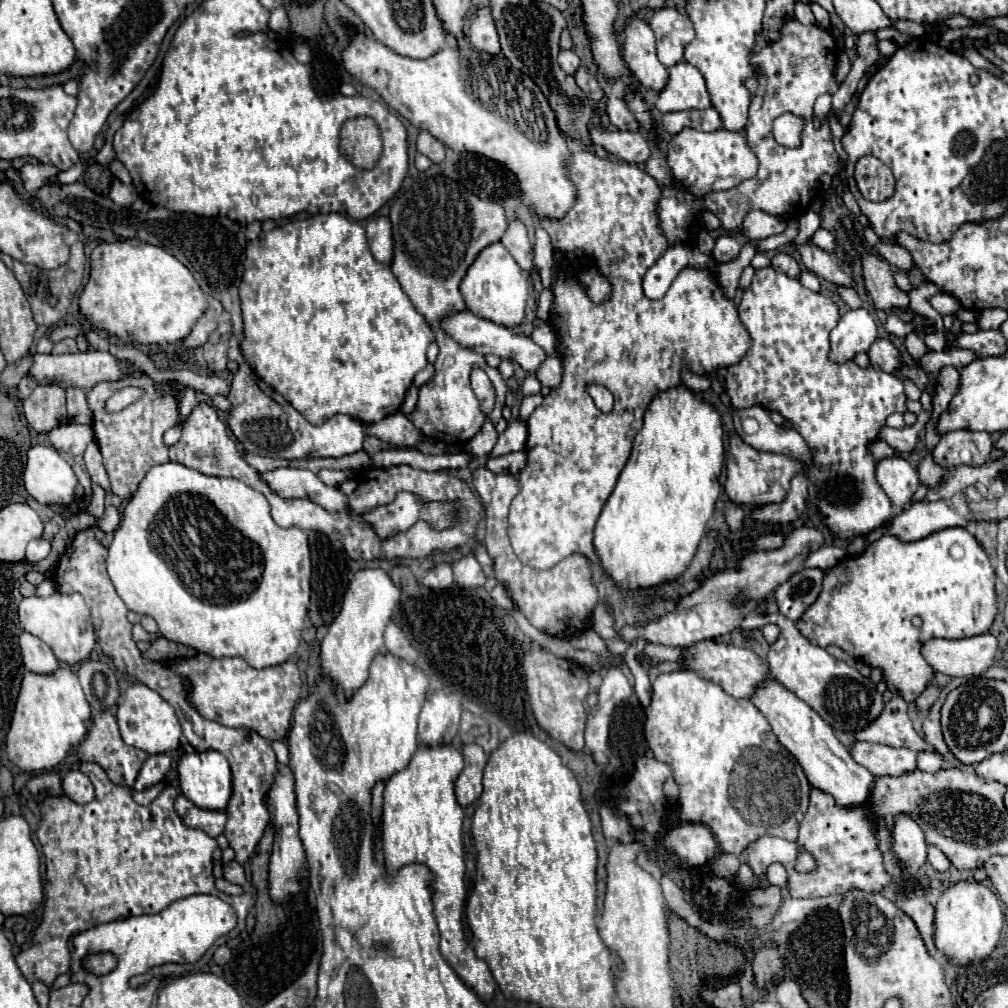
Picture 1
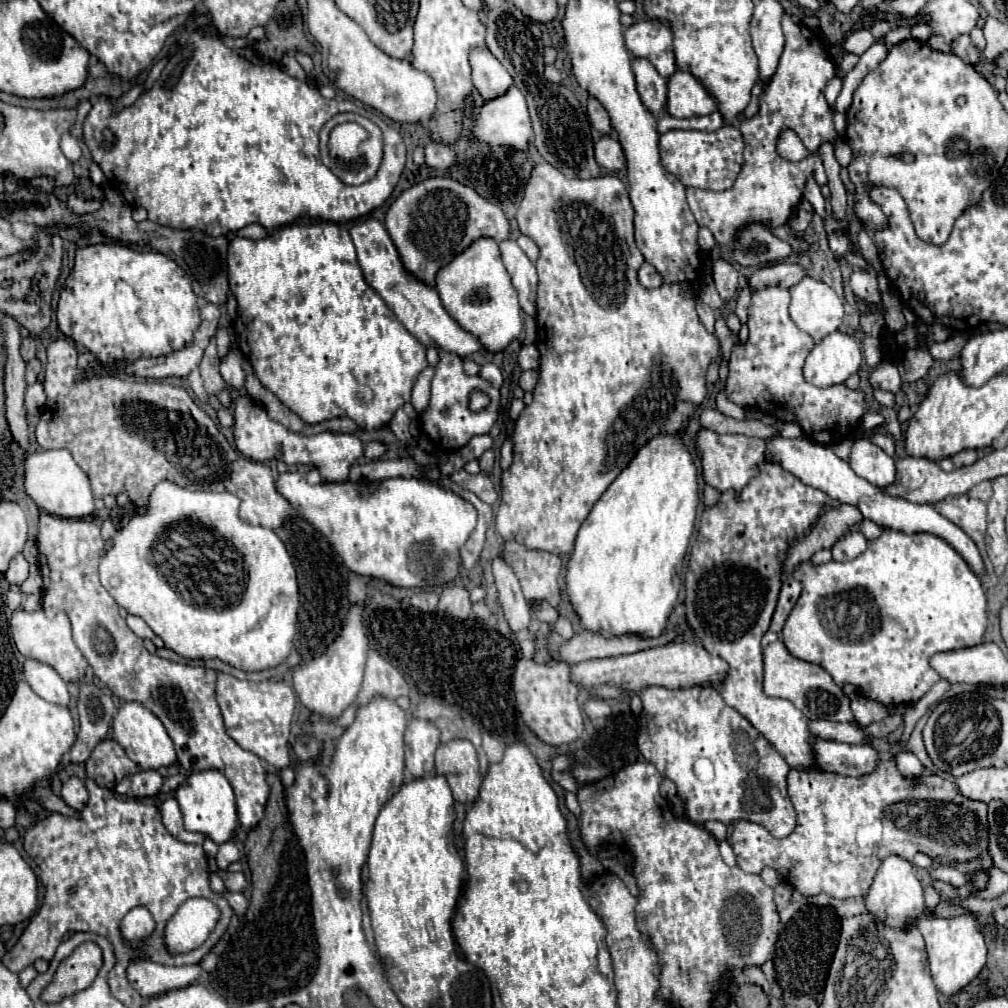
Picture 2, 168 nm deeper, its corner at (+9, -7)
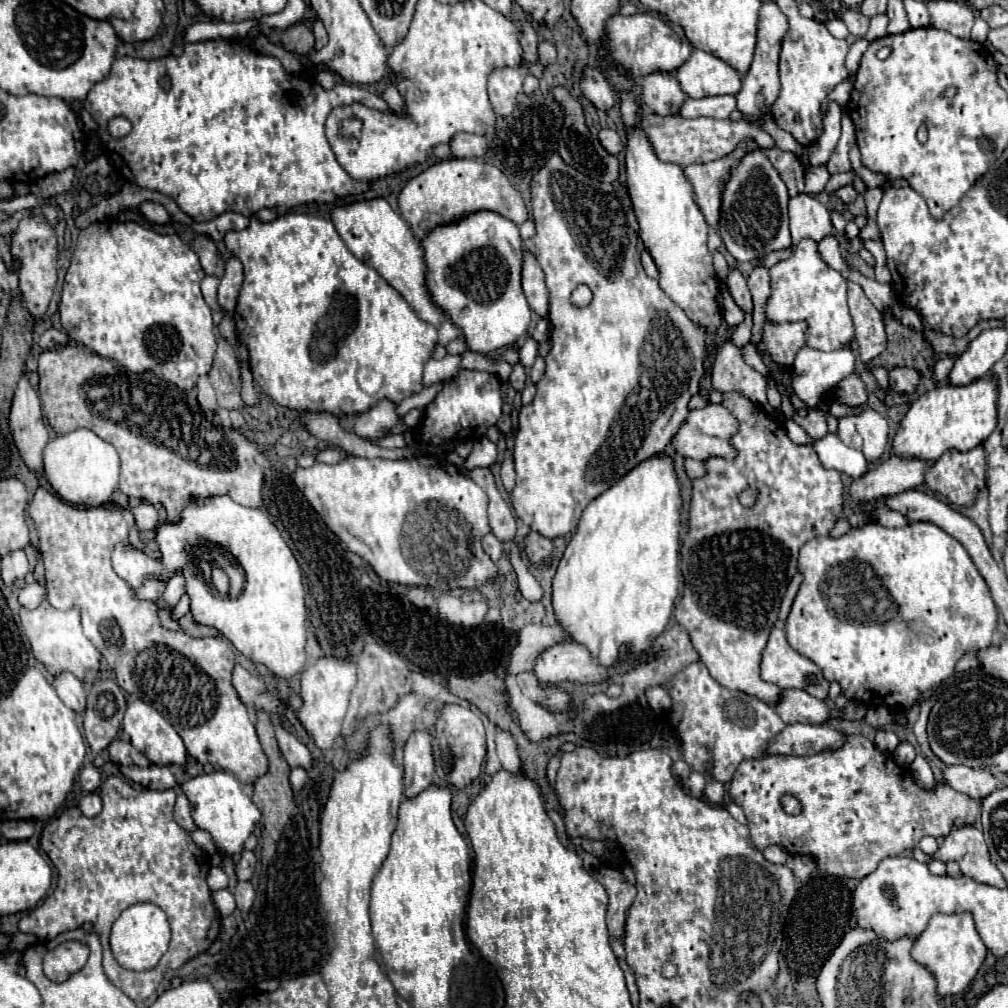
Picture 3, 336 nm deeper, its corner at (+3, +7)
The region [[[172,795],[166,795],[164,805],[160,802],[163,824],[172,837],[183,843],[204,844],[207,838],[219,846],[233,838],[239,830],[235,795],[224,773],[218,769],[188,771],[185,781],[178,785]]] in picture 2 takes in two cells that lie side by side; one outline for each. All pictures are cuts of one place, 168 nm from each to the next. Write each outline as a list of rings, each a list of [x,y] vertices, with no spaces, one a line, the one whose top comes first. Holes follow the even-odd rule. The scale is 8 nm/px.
[[[218,769],[188,771],[185,781],[177,788],[172,795],[180,806],[186,830],[203,833],[219,846],[232,840],[233,834],[239,830],[239,823],[235,795],[224,773]]]
[[[166,795],[164,799],[166,799],[164,805],[160,802],[158,806],[161,818],[163,818],[163,824],[170,835],[178,839],[178,841],[183,841],[183,843],[204,844],[204,841],[207,839],[206,835],[188,831],[184,828],[183,815],[180,806],[178,806],[177,799],[173,795]]]

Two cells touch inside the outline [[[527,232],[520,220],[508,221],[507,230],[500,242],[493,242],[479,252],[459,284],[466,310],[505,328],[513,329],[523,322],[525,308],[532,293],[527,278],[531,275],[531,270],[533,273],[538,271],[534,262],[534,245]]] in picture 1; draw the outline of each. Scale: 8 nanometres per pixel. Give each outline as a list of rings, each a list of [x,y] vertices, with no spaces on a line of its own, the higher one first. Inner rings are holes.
[[[520,220],[508,221],[508,227],[500,242],[507,248],[524,273],[531,275],[537,273],[538,268],[534,262],[534,245],[527,234],[528,230]]]
[[[493,242],[483,248],[467,268],[459,284],[459,292],[465,301],[466,310],[498,326],[513,329],[523,322],[525,308],[530,301],[532,290],[529,291],[527,278],[529,276],[519,267],[507,248],[501,242]]]

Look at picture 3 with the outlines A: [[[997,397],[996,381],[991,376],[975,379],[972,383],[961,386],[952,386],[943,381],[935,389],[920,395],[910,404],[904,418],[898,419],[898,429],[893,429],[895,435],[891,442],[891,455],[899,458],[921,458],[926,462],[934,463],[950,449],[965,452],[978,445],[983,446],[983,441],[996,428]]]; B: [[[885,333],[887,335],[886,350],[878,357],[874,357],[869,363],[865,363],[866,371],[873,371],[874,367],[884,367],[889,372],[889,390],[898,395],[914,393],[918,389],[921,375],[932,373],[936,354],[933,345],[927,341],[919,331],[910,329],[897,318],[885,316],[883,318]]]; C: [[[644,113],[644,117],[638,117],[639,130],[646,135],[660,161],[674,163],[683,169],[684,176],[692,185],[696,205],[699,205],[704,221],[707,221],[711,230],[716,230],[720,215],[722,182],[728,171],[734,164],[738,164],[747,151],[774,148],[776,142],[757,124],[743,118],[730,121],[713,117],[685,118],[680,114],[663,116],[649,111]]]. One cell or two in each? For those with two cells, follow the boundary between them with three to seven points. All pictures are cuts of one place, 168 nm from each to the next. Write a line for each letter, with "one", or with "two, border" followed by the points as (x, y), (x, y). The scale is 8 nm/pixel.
A: one
B: two, border (889, 372), (896, 366), (907, 366), (914, 368), (921, 374)
C: two, border (759, 147), (751, 138), (746, 137), (724, 156), (707, 162), (688, 164), (683, 169)

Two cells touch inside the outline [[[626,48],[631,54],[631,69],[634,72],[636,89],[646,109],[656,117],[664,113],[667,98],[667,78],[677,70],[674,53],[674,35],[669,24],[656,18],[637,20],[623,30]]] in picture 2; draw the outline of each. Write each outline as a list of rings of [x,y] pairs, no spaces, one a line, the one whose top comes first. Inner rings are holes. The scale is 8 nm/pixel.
[[[656,18],[637,20],[625,28],[623,34],[631,56],[648,59],[664,78],[670,78],[676,72],[674,35],[667,22]]]
[[[631,56],[636,89],[646,109],[656,117],[664,113],[667,98],[667,78],[656,71],[654,65],[643,57]]]

